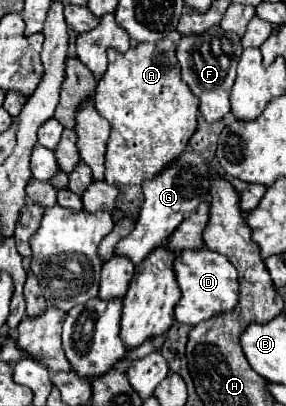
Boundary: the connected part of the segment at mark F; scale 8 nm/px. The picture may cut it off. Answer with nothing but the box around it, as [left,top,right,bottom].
[177,26,241,122]

